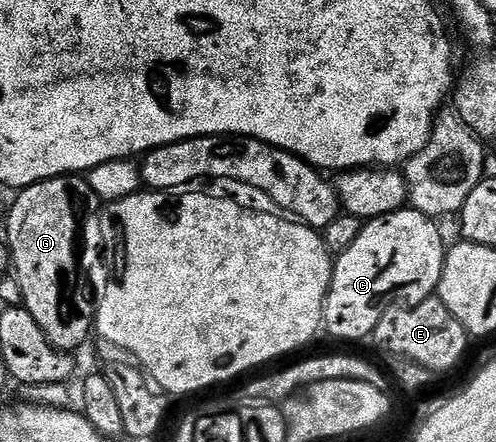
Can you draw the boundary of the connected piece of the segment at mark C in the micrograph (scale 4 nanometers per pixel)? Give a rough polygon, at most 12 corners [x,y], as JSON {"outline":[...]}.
{"outline":[[435,220],[364,221],[335,258],[323,328],[371,338],[439,287]]}

